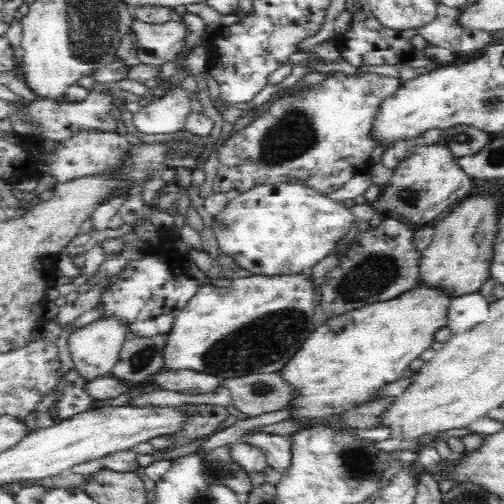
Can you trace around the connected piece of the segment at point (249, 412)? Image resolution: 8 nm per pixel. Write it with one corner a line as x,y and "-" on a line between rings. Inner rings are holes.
280,371
219,379
219,386
230,392
232,404
248,417
288,408
290,402
300,398
300,391

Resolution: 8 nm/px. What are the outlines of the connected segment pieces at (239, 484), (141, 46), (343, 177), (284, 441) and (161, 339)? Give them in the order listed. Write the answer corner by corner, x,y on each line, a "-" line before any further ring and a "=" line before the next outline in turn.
232,444
220,445
199,454
201,469
206,485
220,485
232,491
239,502
246,501
246,496
252,492
252,480
248,469
238,465
236,459
230,456
=
132,17
130,27
138,35
136,56
140,62
151,64
153,68
176,60
186,46
188,26
184,21
168,19
160,24
148,24
=
330,71
326,73
326,78
322,82
310,84
294,96
282,96
271,102
266,114
250,120
226,144
220,145
219,167
214,179
213,192
236,189
241,193
259,184
274,184
280,181
306,185
326,196
336,191
356,174
370,170
370,156
377,146
372,133
376,114
380,110
380,104
394,96
401,84
396,76
=
247,434
241,437
244,443
260,446
266,455
269,468
286,474
292,468
292,444
289,437
276,434
=
156,334
145,338
144,336
129,336
124,342
123,348
119,352
118,360
113,366
110,374
122,381
131,384
141,384
151,380
151,376
158,370
164,367
164,351
167,350
167,345
171,334

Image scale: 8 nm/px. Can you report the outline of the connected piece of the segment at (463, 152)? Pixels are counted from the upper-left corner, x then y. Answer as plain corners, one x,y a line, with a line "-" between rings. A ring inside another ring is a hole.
458,124
442,129
442,136
459,159
480,152
489,143
492,135
476,127

